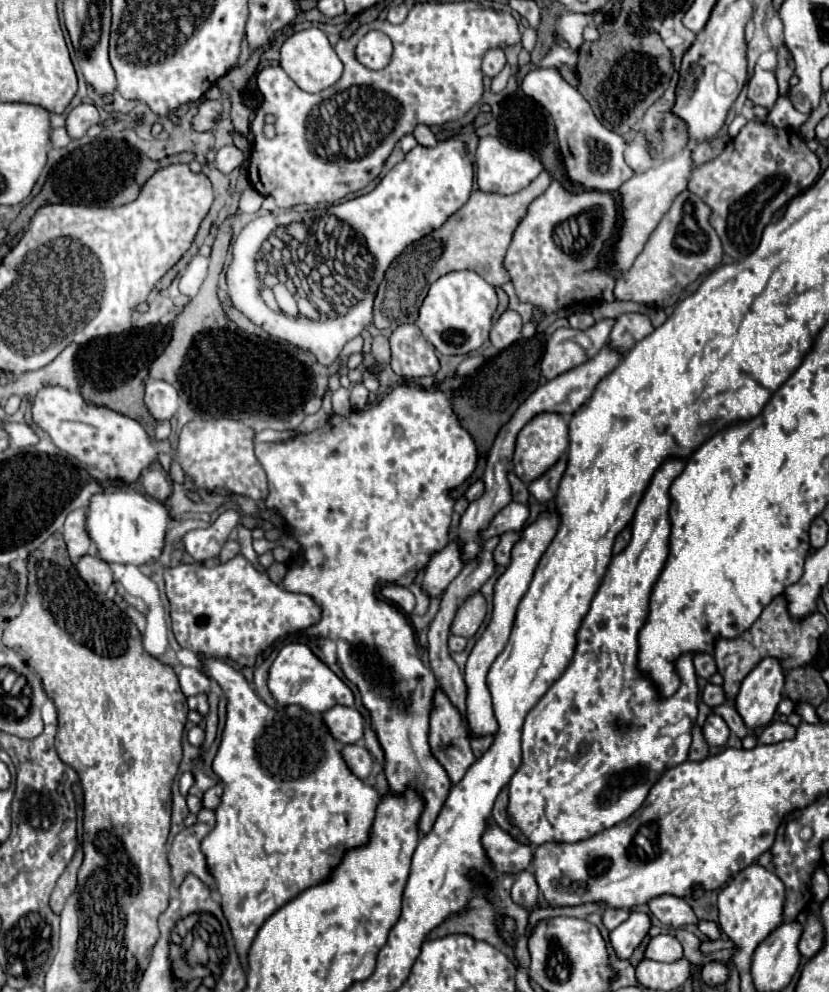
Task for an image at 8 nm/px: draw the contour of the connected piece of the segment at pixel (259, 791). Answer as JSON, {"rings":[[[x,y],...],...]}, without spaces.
{"rings":[[[209,657],[203,673],[215,679],[227,697],[227,723],[211,765],[223,783],[223,797],[215,809],[217,825],[203,839],[203,855],[207,855],[207,867],[215,875],[221,907],[245,967],[247,951],[263,921],[303,889],[327,879],[345,849],[367,843],[379,793],[347,767],[321,713],[309,713],[299,705],[287,705],[283,709],[269,707],[249,687],[247,679],[225,661]]]}

